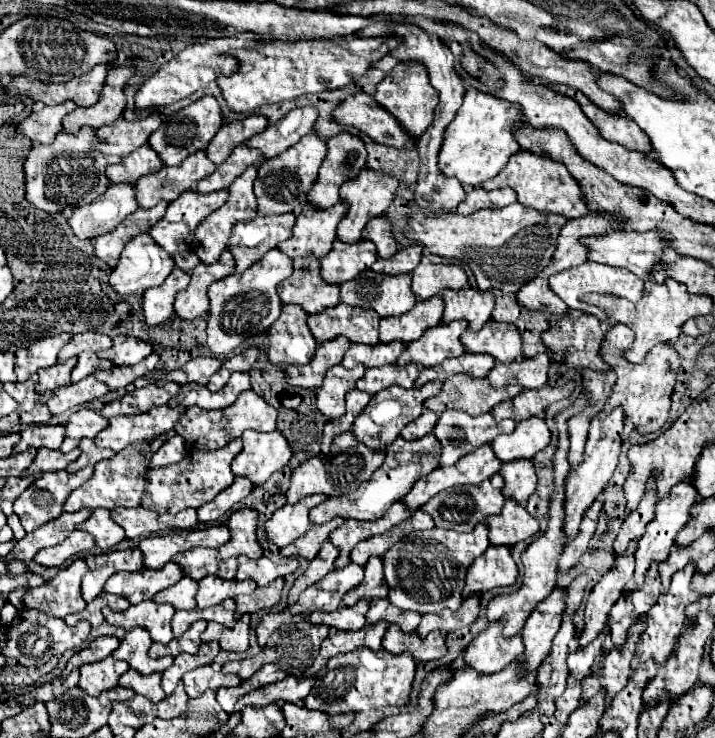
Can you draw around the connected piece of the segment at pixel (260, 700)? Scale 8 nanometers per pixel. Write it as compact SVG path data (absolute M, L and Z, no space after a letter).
M287 675L279 683L269 683L267 687L259 687L259 691L251 691L251 695L245 695L239 701L239 711L243 705L257 705L263 707L265 703L279 703L279 701L291 701L291 703L301 703L311 687L315 685L313 677L307 679L297 679L293 675Z

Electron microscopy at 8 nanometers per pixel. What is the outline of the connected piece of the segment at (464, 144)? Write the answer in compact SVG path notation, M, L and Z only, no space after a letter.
M469 87L461 109L445 129L439 153L441 171L449 177L457 177L463 185L481 185L495 177L507 165L509 157L519 151L515 131L521 127L525 127L523 107Z

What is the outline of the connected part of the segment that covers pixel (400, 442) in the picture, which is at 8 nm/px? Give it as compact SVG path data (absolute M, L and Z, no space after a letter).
M427 433L425 437L415 439L415 441L405 441L403 437L395 439L395 443L391 443L387 447L387 459L383 461L383 465L373 473L373 477L367 483L363 483L359 497L355 497L355 499L345 497L345 495L327 497L327 501L323 501L321 505L311 509L311 513L309 513L311 523L321 525L321 523L327 523L329 519L333 519L337 515L341 515L345 519L353 517L353 519L361 519L361 521L375 521L375 519L383 517L385 511L395 501L403 499L411 491L413 483L419 477L431 473L435 467L439 467L439 455L441 455L441 443L433 433Z

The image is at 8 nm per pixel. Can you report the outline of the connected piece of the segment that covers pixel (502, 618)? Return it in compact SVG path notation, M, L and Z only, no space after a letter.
M579 399L571 409L563 411L557 415L557 429L559 429L559 447L557 447L557 453L553 457L553 465L555 465L555 485L557 485L557 491L551 495L551 505L549 505L549 525L547 525L547 531L537 537L527 549L525 553L521 555L521 561L523 561L523 583L521 583L521 589L513 591L513 593L503 593L503 595L497 595L489 601L487 605L487 621L489 625L493 623L499 623L503 627L503 635L507 639L519 635L519 631L523 631L523 623L527 621L527 615L531 615L531 611L535 609L537 603L541 603L557 585L557 561L559 561L559 555L565 547L565 539L563 539L563 483L569 475L569 463L567 463L567 425L565 421L571 417L571 415L577 415L581 409L583 409L583 401L585 399Z

